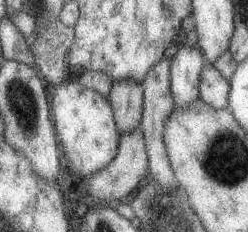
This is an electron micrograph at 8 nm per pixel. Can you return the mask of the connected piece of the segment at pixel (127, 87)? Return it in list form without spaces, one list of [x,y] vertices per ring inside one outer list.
[[[125,78],[113,81],[108,98],[113,106],[120,135],[140,128],[144,110],[144,89],[137,80]]]

